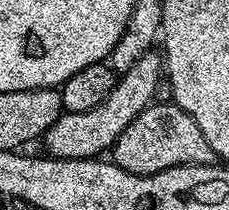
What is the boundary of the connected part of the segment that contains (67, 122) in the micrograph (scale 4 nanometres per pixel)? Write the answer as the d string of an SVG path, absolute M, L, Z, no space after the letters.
M157 51L145 53L140 60L132 64L130 70L121 71L115 81L112 92L104 99L104 104L96 104L96 108L88 108L88 112L63 113L48 128L44 136L45 153L51 158L97 158L105 155L113 147L114 141L155 101L158 85L164 82L164 58Z

